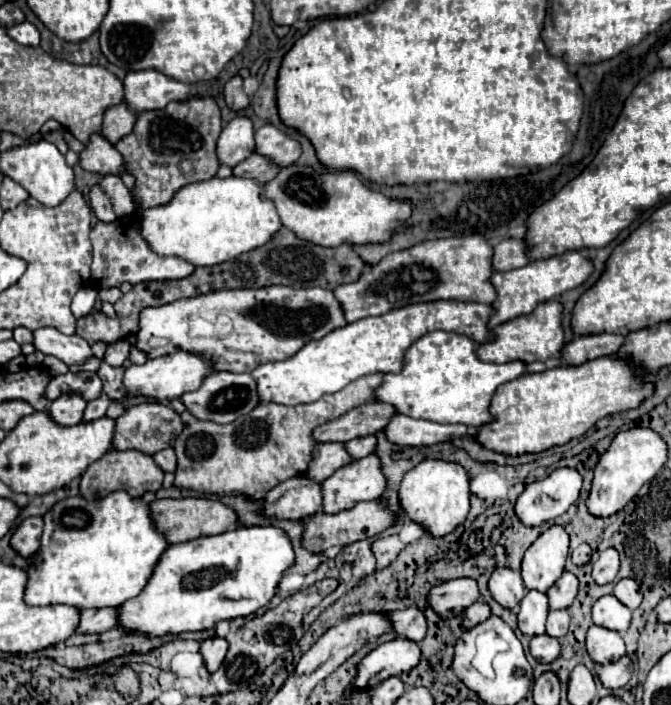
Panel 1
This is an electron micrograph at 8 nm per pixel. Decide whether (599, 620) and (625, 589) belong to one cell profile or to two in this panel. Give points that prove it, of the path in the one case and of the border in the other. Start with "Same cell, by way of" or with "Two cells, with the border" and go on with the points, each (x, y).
Two cells, with the border (612, 595), (614, 595), (620, 602), (622, 602), (624, 606), (627, 606), (631, 611), (633, 611)

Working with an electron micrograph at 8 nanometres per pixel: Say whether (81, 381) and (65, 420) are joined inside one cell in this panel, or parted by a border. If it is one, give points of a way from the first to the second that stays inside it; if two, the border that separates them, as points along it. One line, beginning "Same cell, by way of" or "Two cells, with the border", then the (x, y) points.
Two cells, with the border (49, 403), (52, 403), (54, 400), (56, 400), (56, 398), (59, 398), (62, 394), (67, 393), (80, 393), (87, 401)

